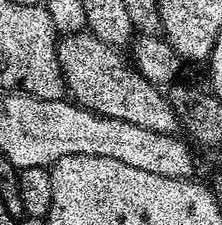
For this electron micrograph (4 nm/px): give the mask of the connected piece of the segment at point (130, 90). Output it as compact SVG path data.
M87 31L61 36L56 42L56 54L67 96L103 117L122 119L146 127L146 131L175 134L178 122L167 96L116 53L119 52L113 46Z

